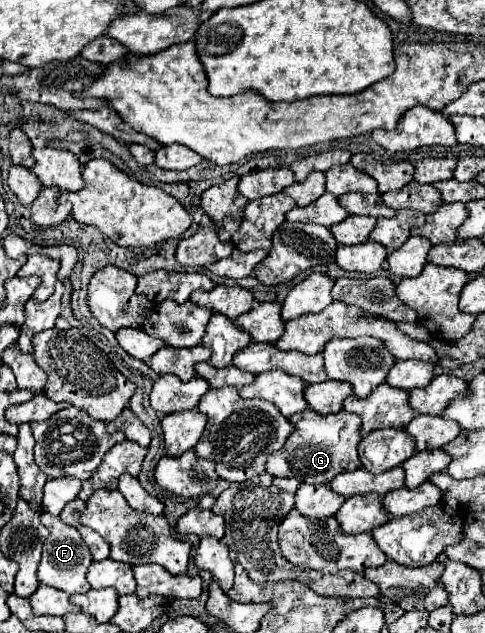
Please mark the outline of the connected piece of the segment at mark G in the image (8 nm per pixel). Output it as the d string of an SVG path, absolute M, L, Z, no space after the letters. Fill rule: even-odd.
M312 409L296 413L290 417L294 427L282 451L274 453L266 471L274 477L296 477L302 483L330 483L338 473L354 471L360 467L358 459L358 443L360 443L360 417L354 413L328 413L320 415Z

